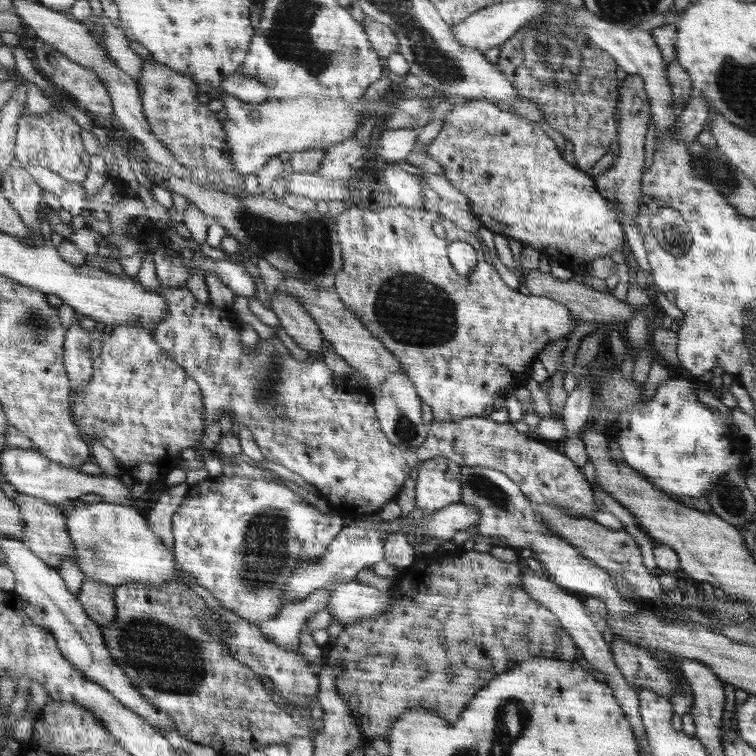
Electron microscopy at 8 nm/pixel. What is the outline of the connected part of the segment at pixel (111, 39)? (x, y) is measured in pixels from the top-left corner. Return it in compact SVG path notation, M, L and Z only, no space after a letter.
M104 13L100 15L99 21L103 24L102 41L107 48L107 56L124 74L137 81L142 72L144 60L130 49L130 41L121 29L121 25L113 23Z

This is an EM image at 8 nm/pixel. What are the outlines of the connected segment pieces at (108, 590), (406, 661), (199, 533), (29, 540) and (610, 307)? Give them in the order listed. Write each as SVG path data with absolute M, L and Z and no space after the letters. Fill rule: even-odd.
M85 579L82 582L80 593L76 595L84 612L99 626L111 624L116 617L114 608L115 588L96 582L96 580Z
M457 546L457 550L452 553L433 553L428 554L426 558L418 560L416 564L412 564L412 570L400 569L396 577L397 585L392 592L390 598L390 607L386 613L378 617L370 617L362 619L362 621L353 624L344 625L344 630L338 635L338 638L332 642L332 649L328 654L328 658L324 660L326 665L338 665L342 673L334 679L337 691L342 694L343 698L353 708L357 717L361 720L361 729L365 732L368 741L376 736L387 738L390 727L404 714L408 709L416 707L424 707L425 709L442 710L437 712L442 717L446 714L446 718L458 718L466 704L472 700L472 696L494 676L510 670L512 666L516 666L518 662L526 660L532 656L544 657L551 659L560 659L565 661L574 661L576 654L576 646L573 639L566 630L560 630L560 620L554 616L553 612L538 604L537 600L530 598L528 592L522 587L522 574L524 574L524 566L520 564L510 564L510 562L501 562L493 558L489 553L478 553L474 550L465 552L462 546Z
M236 475L209 476L197 484L189 485L184 500L171 516L171 523L173 552L178 567L196 578L202 588L210 590L224 609L250 623L274 620L284 608L280 596L286 591L286 583L294 574L294 569L304 563L318 561L345 526L339 512L323 514L276 480ZM254 502L258 502L258 508L240 508Z
M19 492L19 498L14 501L18 503L26 517L27 527L22 536L22 542L30 550L56 570L60 569L62 561L66 557L72 558L72 561L76 562L73 539L70 538L68 531L68 522L59 505L23 492Z
M538 269L529 270L525 274L523 282L526 288L530 290L531 295L546 296L568 306L573 315L573 320L578 325L589 322L593 325L597 323L607 327L620 321L628 321L633 317L633 308L628 306L627 302L616 299L611 291L609 293L596 291L592 287L584 283L579 284L573 279L568 281L556 279L549 273L541 273Z

